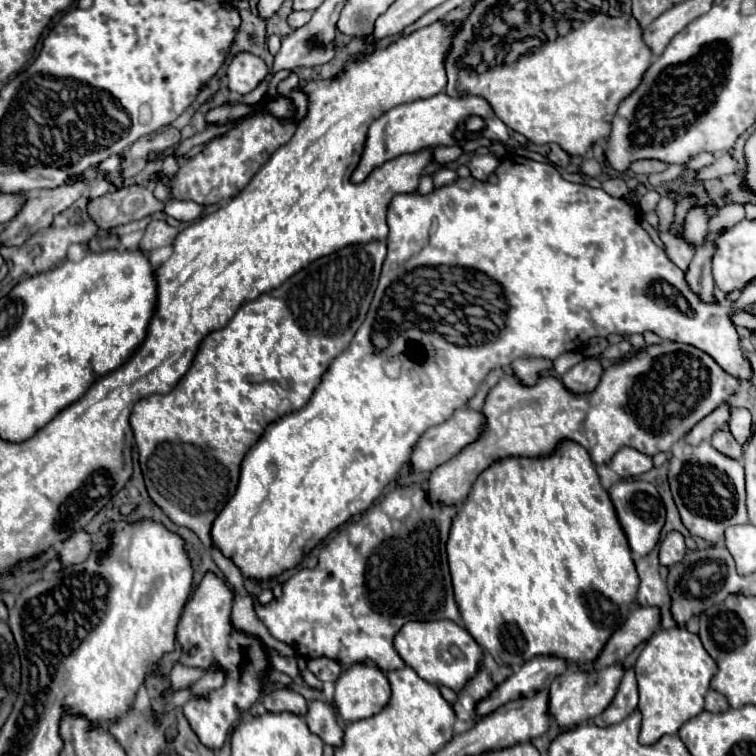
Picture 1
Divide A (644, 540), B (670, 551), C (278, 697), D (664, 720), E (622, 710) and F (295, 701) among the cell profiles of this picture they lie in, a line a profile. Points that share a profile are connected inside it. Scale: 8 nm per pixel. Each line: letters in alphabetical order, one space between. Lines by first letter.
A
B
C F
D
E

